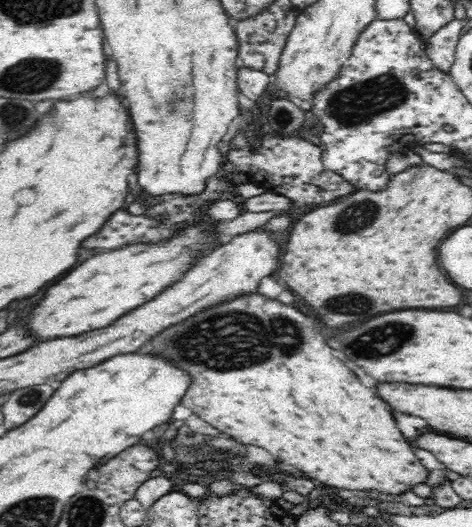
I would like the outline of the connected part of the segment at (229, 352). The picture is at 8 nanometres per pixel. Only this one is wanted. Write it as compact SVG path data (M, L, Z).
M248 292L248 294L232 296L232 298L222 300L218 304L212 304L212 306L204 308L202 312L192 314L184 322L172 324L172 328L164 328L164 332L152 336L148 342L148 354L156 356L156 358L164 358L172 366L180 368L188 376L192 376L188 392L181 396L180 406L189 408L194 415L206 421L216 430L224 432L228 437L236 438L237 442L260 446L260 448L268 450L270 456L294 466L296 470L302 470L310 478L316 478L316 480L330 484L330 486L340 486L340 488L350 488L350 490L382 490L382 492L404 492L404 490L410 490L410 485L424 482L424 478L426 478L427 469L424 470L420 460L416 456L412 456L410 444L402 438L402 434L394 426L390 406L384 404L384 400L380 400L376 396L376 392L366 388L356 376L352 376L352 370L342 360L334 358L332 348L328 348L326 344L320 344L314 318L302 314L300 310L296 310L296 308L292 308L280 300L266 298L260 292Z

